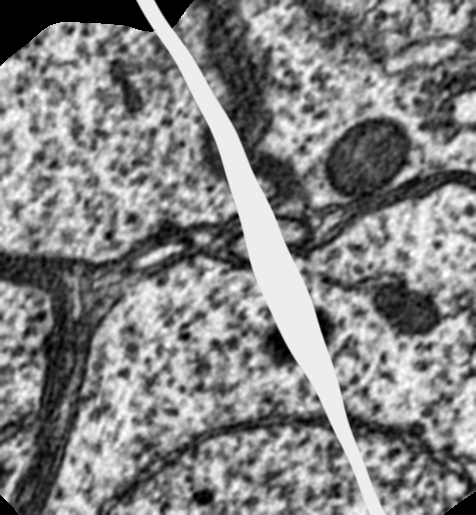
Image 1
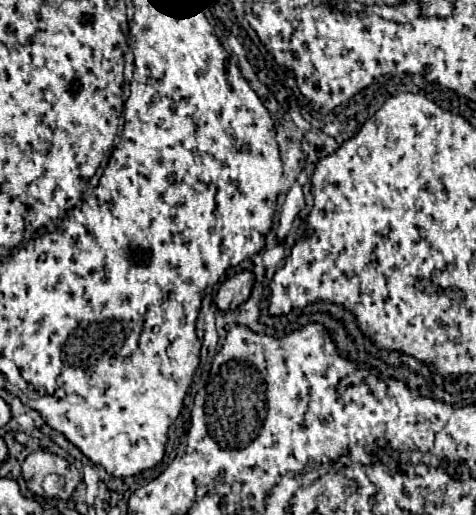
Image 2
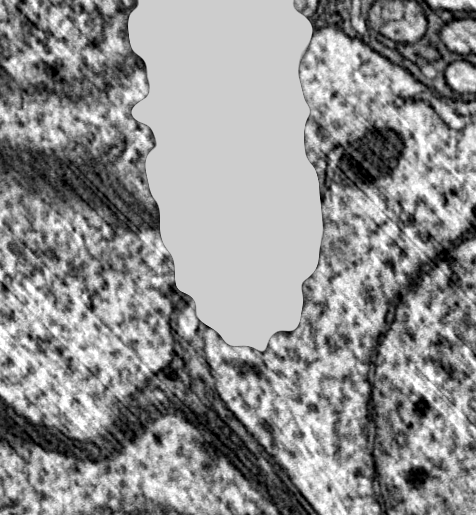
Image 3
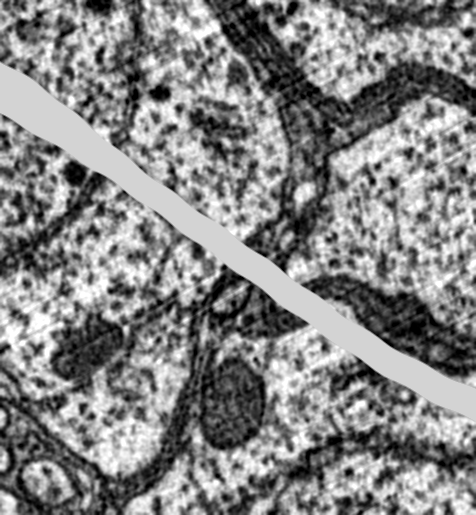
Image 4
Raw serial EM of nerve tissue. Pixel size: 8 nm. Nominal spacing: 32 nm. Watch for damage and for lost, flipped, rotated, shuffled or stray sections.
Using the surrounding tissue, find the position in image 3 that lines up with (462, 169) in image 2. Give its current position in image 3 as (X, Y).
(27, 373)

